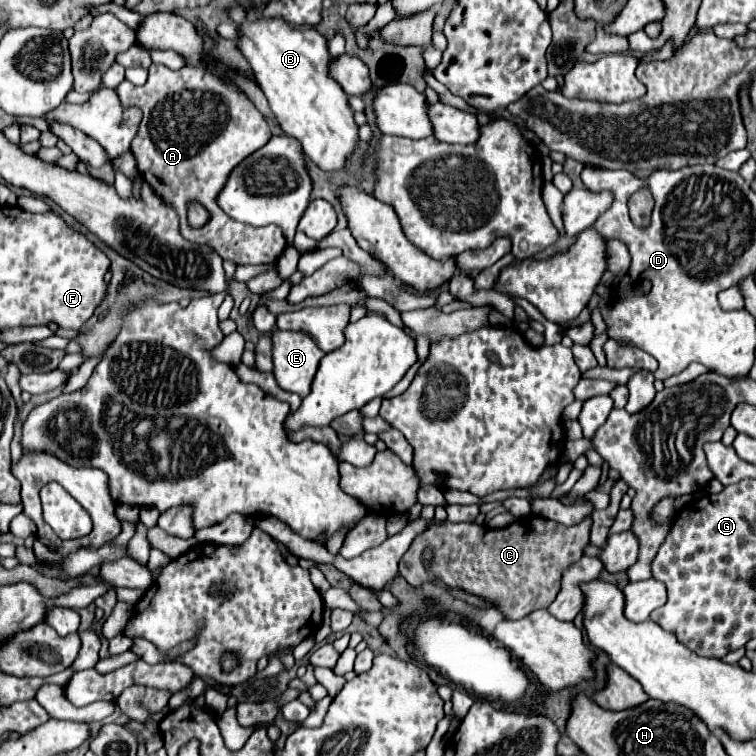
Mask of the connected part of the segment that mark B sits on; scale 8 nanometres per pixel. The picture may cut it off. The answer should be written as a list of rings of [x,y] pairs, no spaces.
[[[233,5],[227,9],[227,15],[239,27],[237,49],[249,61],[279,127],[289,137],[295,137],[305,155],[323,171],[341,171],[345,159],[355,149],[357,125],[347,95],[327,73],[327,39],[315,27],[301,31],[285,23],[283,17],[259,17],[257,21],[247,21],[247,9],[243,5]]]

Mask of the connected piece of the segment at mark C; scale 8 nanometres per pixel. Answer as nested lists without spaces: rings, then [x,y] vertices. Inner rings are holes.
[[[529,515],[509,525],[507,529],[487,529],[477,523],[433,525],[421,533],[403,555],[399,573],[413,587],[427,581],[443,581],[453,589],[463,589],[471,595],[489,601],[505,619],[523,619],[535,609],[547,609],[557,593],[563,571],[583,557],[583,547],[589,545],[589,517],[573,527],[563,527],[551,519]],[[431,549],[431,565],[425,567],[423,551]]]

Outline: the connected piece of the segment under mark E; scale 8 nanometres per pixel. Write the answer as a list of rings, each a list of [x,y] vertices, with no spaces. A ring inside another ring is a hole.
[[[275,331],[273,339],[273,375],[281,389],[297,393],[299,397],[309,395],[309,385],[315,377],[323,351],[305,333]]]

